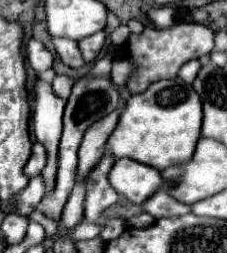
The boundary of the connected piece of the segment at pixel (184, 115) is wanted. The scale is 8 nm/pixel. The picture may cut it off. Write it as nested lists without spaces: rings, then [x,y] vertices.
[[[179,77],[157,81],[147,91],[131,95],[125,101],[119,123],[107,139],[109,153],[115,159],[135,159],[139,163],[155,167],[157,171],[163,171],[177,163],[185,163],[191,159],[201,137],[201,119],[201,99],[191,85],[187,85]]]

